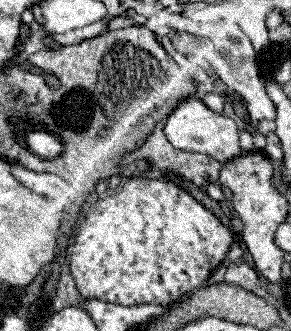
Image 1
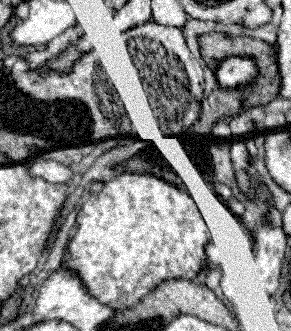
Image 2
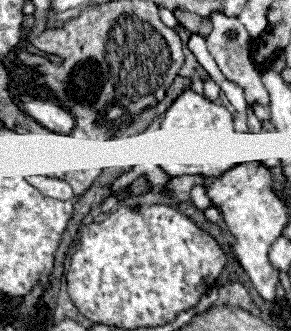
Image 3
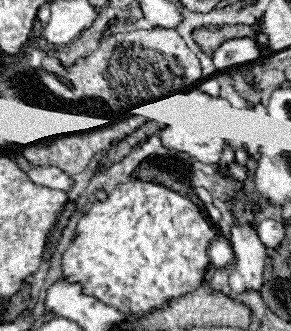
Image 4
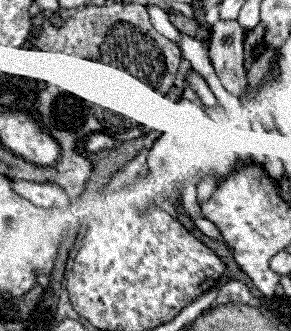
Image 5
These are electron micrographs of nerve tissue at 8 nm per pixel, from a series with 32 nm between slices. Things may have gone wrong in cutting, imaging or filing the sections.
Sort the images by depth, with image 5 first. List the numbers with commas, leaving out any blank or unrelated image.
5, 3, 1, 4, 2

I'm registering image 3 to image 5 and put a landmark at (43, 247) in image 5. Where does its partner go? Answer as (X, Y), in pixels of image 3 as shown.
(42, 245)

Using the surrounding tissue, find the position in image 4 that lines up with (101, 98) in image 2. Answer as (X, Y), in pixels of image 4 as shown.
(117, 96)

